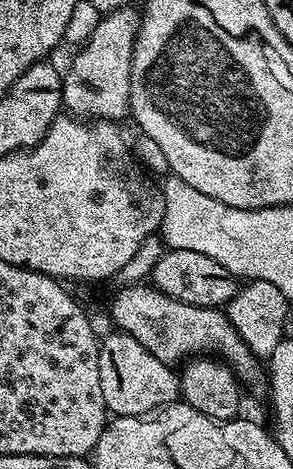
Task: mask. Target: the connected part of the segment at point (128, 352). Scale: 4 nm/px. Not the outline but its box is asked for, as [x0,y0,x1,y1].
[98,330,181,416]

